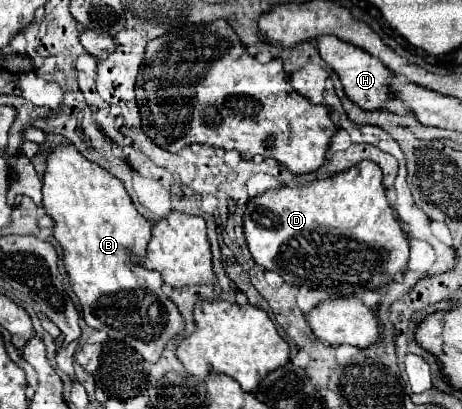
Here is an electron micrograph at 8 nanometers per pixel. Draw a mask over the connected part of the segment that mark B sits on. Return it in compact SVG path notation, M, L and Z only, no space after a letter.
M61 142L61 144L59 144L55 150L51 150L49 156L47 156L47 168L45 168L45 176L43 176L43 208L45 208L45 214L53 218L53 236L55 236L55 240L57 240L57 242L61 244L61 248L63 248L63 264L65 264L65 270L67 270L67 276L69 276L69 282L71 282L71 290L73 290L75 296L79 298L81 312L83 312L83 320L87 322L87 326L97 328L97 330L105 330L111 338L123 340L125 344L133 346L145 360L157 362L159 356L161 356L161 352L163 352L163 348L165 348L165 344L167 344L167 340L169 340L169 338L175 338L175 336L179 336L179 334L183 332L183 322L181 322L181 316L179 316L179 312L177 312L177 306L175 306L175 304L163 294L163 290L161 290L161 284L163 284L161 274L159 274L159 272L153 272L153 270L147 270L147 268L143 268L143 266L137 266L137 264L133 264L131 258L129 258L131 252L135 252L137 256L141 256L141 254L145 252L145 248L147 248L147 244L149 244L149 238L151 238L151 224L137 212L135 204L131 202L131 198L129 198L129 194L127 194L127 190L125 190L125 186L123 186L123 182L121 182L119 178L115 178L113 174L109 174L105 168L99 168L99 164L85 160L85 156L81 156L81 154L77 152L77 148L75 148L71 142Z

